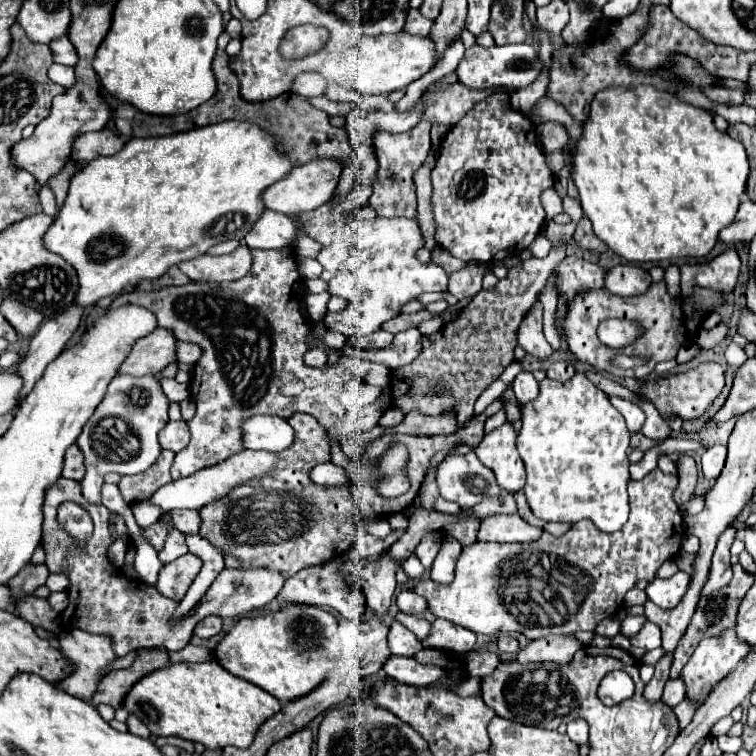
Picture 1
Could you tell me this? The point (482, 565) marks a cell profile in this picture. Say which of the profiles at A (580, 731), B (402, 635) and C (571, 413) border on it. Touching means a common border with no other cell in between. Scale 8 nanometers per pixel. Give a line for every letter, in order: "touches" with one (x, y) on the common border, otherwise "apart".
A: apart
B: apart
C: touches (614, 530)

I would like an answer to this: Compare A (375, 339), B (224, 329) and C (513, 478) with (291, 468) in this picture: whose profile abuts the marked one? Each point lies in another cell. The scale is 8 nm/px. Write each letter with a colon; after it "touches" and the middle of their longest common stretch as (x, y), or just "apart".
A: apart
B: touches (311, 416)
C: touches (479, 441)

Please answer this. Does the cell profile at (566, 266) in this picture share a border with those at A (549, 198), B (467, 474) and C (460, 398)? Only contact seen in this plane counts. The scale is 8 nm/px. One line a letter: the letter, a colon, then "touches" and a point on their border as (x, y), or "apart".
A: apart
B: apart
C: touches (558, 264)

